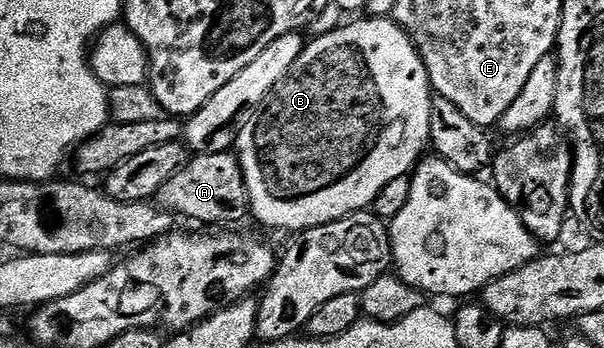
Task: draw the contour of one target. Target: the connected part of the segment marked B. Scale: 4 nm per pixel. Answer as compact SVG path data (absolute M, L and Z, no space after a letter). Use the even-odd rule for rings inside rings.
M357 18L354 24L345 24L334 32L325 32L318 40L310 39L305 49L299 54L295 66L284 76L265 98L265 103L253 113L237 134L235 155L241 162L245 175L245 185L249 191L249 210L252 219L266 224L269 228L286 228L292 234L300 234L306 228L323 226L353 212L368 209L379 190L387 186L394 178L409 176L422 159L421 151L429 144L429 127L431 126L431 106L434 93L431 91L429 75L425 63L417 53L409 35L403 28L389 18Z

